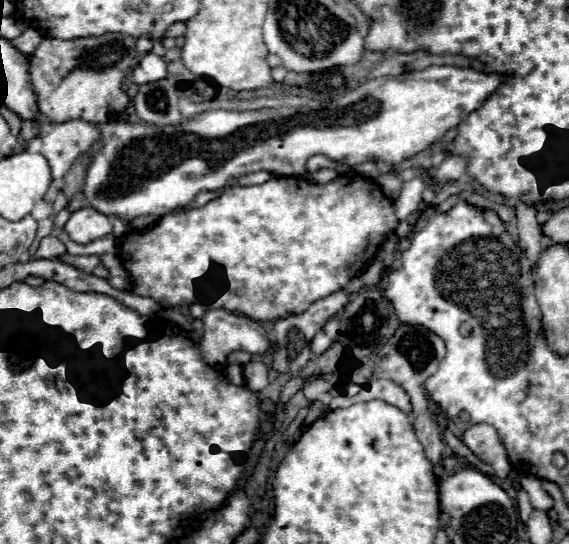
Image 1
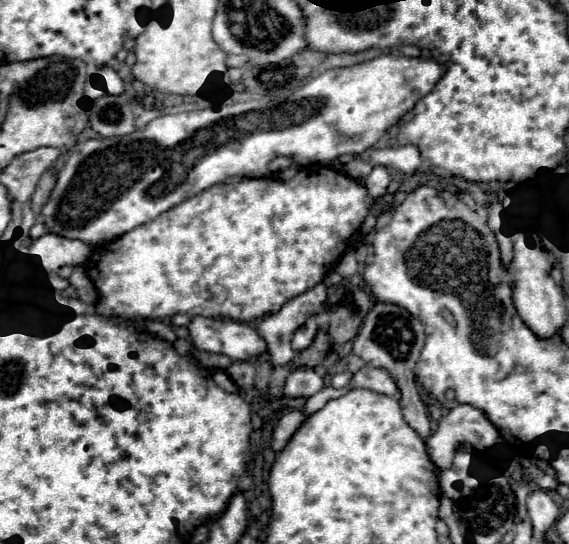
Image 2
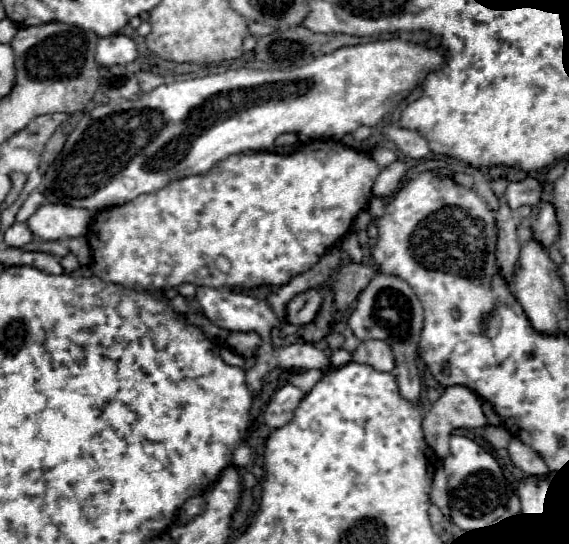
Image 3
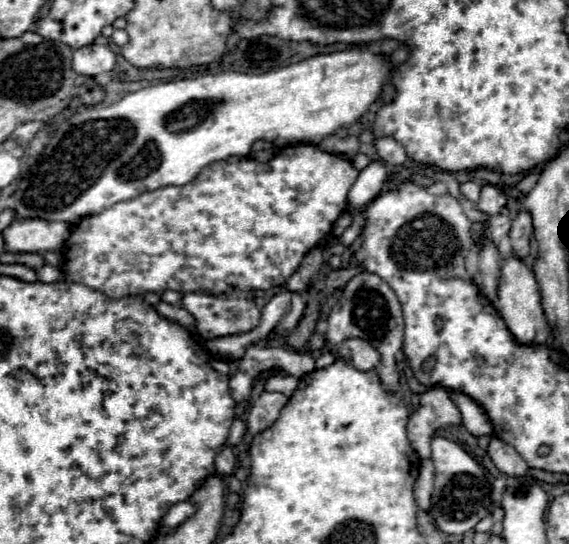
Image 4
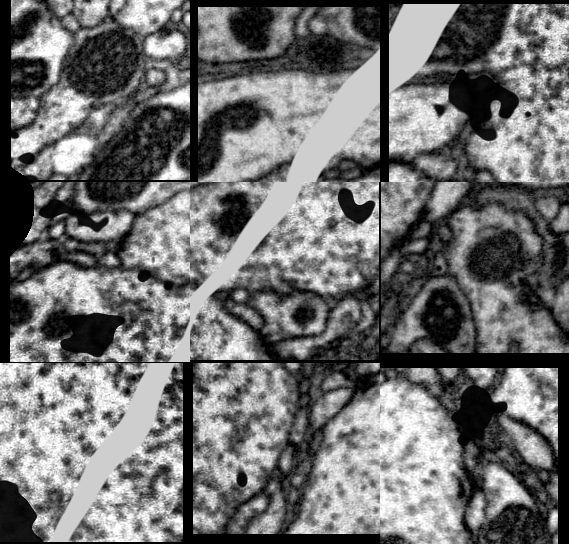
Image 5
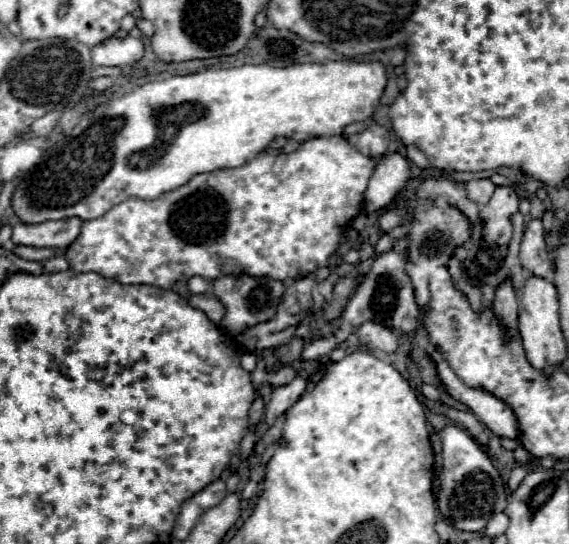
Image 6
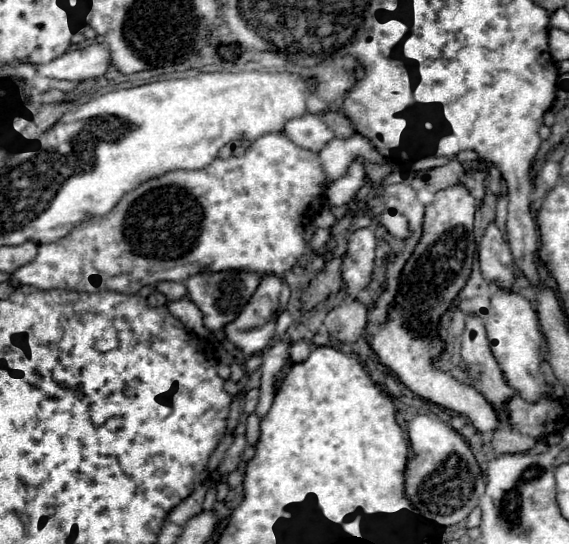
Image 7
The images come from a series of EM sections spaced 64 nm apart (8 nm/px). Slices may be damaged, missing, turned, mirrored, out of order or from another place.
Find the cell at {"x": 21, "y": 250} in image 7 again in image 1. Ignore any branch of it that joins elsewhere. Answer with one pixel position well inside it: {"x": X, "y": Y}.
{"x": 87, "y": 225}

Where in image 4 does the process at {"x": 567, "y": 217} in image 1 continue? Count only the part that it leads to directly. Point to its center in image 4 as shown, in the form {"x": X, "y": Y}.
{"x": 493, "y": 200}

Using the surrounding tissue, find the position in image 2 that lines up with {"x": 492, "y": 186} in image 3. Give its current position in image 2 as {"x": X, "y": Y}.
{"x": 485, "y": 202}

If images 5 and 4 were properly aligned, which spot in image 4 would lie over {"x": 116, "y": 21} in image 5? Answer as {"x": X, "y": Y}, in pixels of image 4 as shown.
{"x": 39, "y": 38}

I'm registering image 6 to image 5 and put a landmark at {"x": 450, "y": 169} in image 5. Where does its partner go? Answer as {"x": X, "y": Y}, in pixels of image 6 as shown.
{"x": 379, "y": 142}

